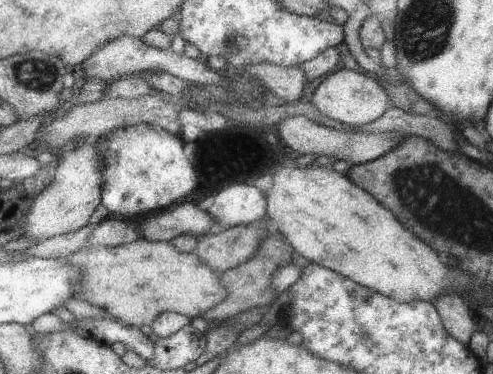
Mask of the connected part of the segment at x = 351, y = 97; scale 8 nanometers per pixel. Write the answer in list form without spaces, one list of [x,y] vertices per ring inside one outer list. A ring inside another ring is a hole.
[[[336,68],[327,76],[313,92],[311,102],[321,113],[349,126],[373,122],[389,107],[387,94],[382,86],[363,73],[344,68]]]

